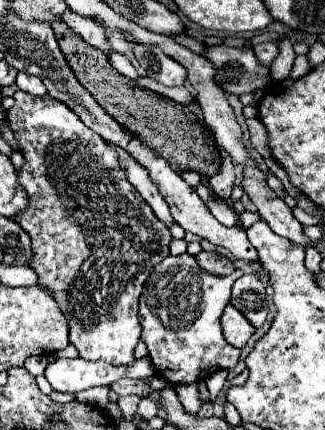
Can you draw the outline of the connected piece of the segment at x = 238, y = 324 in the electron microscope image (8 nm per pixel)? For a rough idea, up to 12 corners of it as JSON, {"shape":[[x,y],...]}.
{"shape":[[233,304],[221,316],[225,340],[243,348],[255,332]]}

